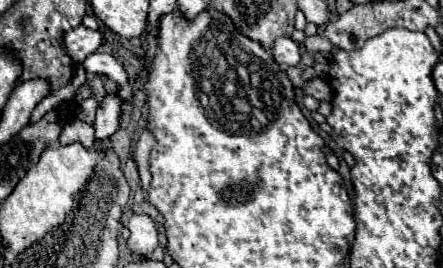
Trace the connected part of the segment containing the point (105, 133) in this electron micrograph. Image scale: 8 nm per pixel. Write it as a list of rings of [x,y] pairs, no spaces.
[[[107,95],[97,109],[97,117],[93,123],[95,141],[107,139],[119,129],[119,115],[121,115],[121,99],[117,95]]]

